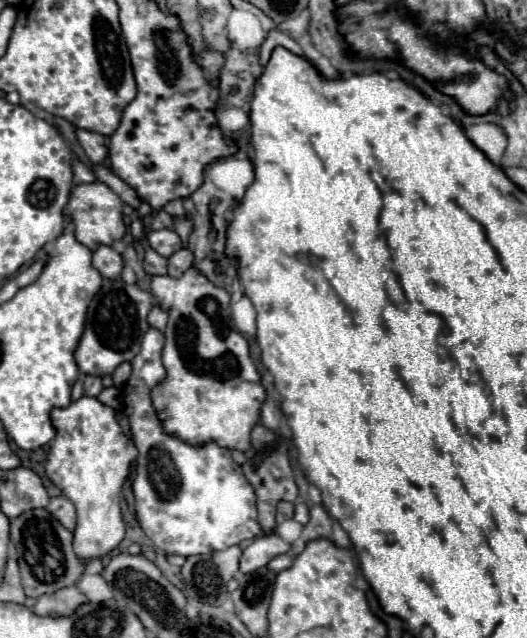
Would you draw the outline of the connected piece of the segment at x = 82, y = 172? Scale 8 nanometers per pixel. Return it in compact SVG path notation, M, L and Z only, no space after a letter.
M76 162L74 164L74 184L84 184L84 182L94 182L96 176L92 172L90 166L82 164L82 162Z

